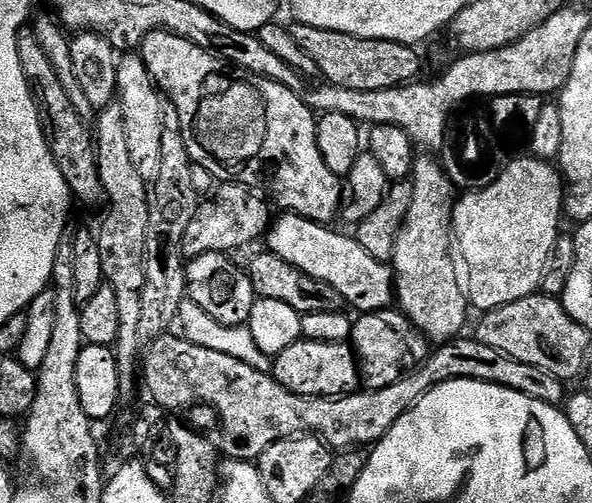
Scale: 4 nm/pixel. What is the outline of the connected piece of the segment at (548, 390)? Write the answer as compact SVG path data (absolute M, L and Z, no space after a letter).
M169 333L159 335L147 344L142 355L142 383L148 386L148 395L153 404L163 407L165 412L184 411L195 403L209 403L220 414L224 422L224 431L232 438L236 446L235 458L240 461L259 460L260 454L270 449L272 443L283 439L295 439L298 435L315 435L324 440L333 452L368 449L380 442L390 429L408 412L412 406L430 389L455 379L473 379L486 381L494 385L502 385L506 389L514 389L518 393L526 393L526 397L548 403L551 407L560 407L565 402L565 384L558 377L546 373L546 369L538 369L534 365L522 365L522 361L514 361L494 349L490 345L482 345L475 337L457 337L451 343L437 346L429 354L428 360L414 371L409 371L402 381L394 381L394 385L386 385L386 389L377 391L357 390L355 395L339 397L314 397L313 395L294 395L286 390L272 374L258 373L246 361L238 361L238 357L229 357L226 353L218 353L214 349L202 349L202 345L194 345L189 339L177 337Z

